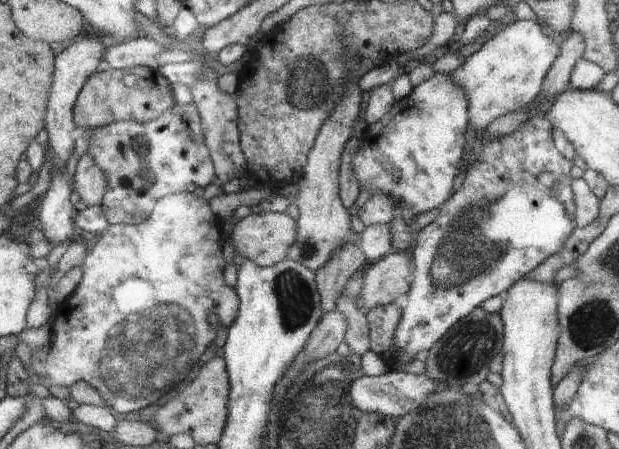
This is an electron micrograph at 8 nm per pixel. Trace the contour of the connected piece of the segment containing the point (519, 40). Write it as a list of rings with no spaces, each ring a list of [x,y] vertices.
[[[514,19],[512,24],[467,57],[451,75],[452,80],[467,92],[472,123],[469,130],[475,134],[499,116],[524,110],[542,94],[548,71],[559,56],[559,44],[560,41],[544,32],[536,20]]]

